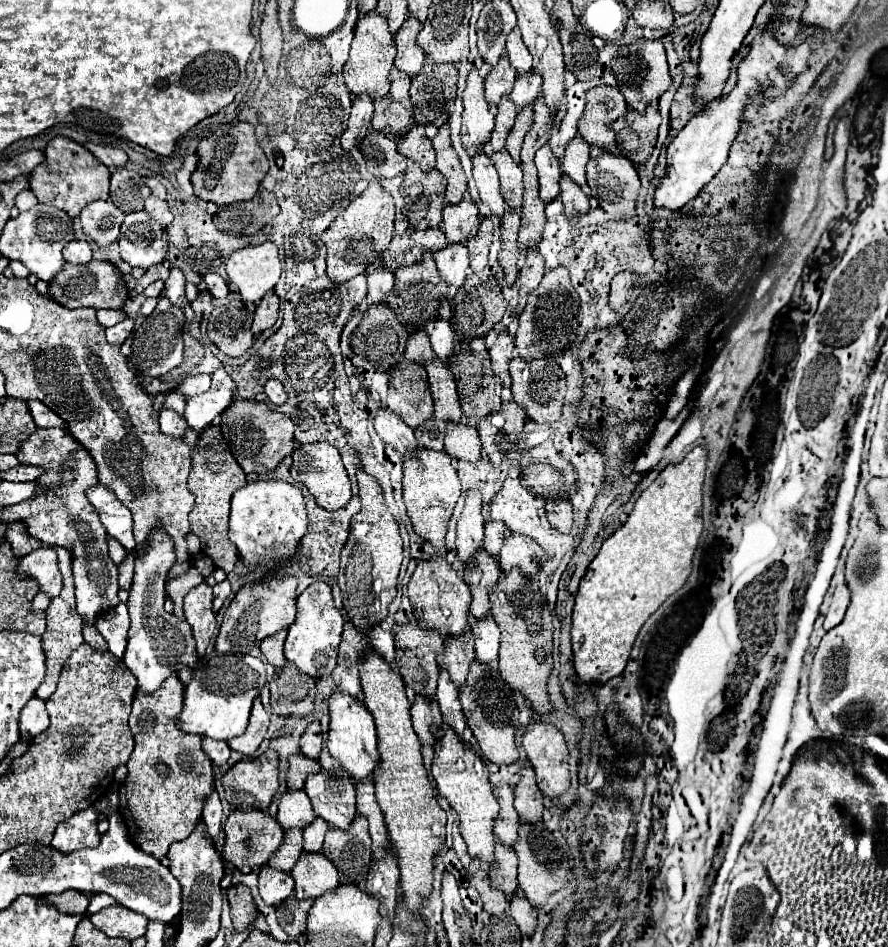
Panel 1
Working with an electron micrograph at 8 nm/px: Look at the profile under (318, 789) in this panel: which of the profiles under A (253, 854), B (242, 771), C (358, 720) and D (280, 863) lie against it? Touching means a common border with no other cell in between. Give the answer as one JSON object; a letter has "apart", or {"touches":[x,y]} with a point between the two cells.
{"A":"apart","B":"apart","C":{"touches":[347,774]},"D":"apart"}

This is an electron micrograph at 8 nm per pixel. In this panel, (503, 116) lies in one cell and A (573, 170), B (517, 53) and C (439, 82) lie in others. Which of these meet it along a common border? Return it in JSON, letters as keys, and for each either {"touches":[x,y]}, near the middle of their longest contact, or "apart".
{"A":"apart","B":"apart","C":"apart"}

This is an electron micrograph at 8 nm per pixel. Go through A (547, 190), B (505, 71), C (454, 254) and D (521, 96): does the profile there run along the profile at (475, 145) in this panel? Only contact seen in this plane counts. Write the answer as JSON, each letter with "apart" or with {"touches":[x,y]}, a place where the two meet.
{"A":"apart","B":{"touches":[484,92]},"C":"apart","D":"apart"}

